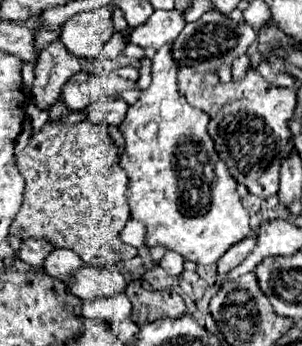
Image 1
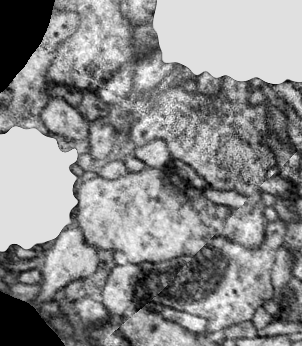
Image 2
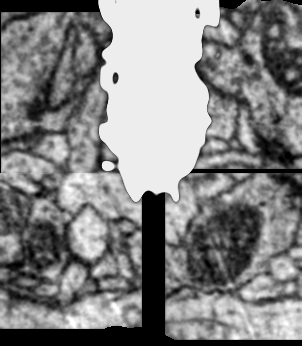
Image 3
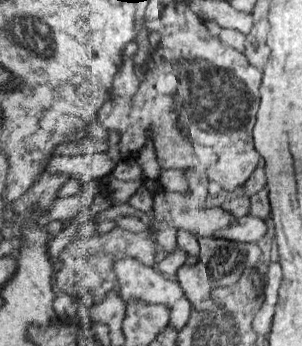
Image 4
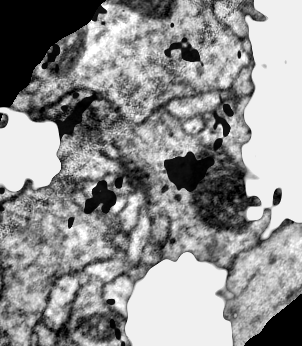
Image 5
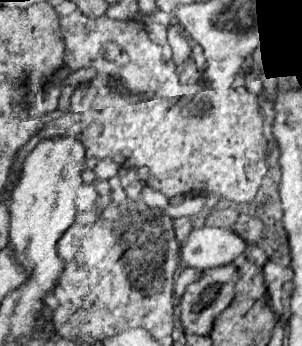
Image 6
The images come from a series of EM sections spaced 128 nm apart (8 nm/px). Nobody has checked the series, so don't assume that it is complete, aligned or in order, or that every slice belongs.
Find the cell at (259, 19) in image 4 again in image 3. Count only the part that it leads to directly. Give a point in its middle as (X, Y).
(263, 287)

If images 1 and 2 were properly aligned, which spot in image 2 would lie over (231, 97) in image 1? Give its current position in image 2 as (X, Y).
(228, 287)

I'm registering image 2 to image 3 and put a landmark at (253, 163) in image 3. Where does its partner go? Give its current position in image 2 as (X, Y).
(273, 210)

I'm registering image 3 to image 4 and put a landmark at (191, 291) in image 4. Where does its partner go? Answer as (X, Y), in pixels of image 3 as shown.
(39, 192)

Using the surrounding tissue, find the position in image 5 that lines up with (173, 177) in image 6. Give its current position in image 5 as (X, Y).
(156, 224)

